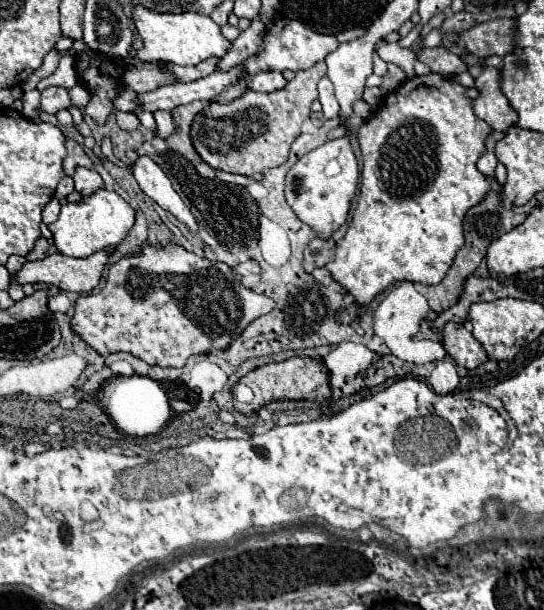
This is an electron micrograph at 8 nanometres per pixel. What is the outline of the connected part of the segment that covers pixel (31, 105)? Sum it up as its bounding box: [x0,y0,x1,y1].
[23,88,41,120]

